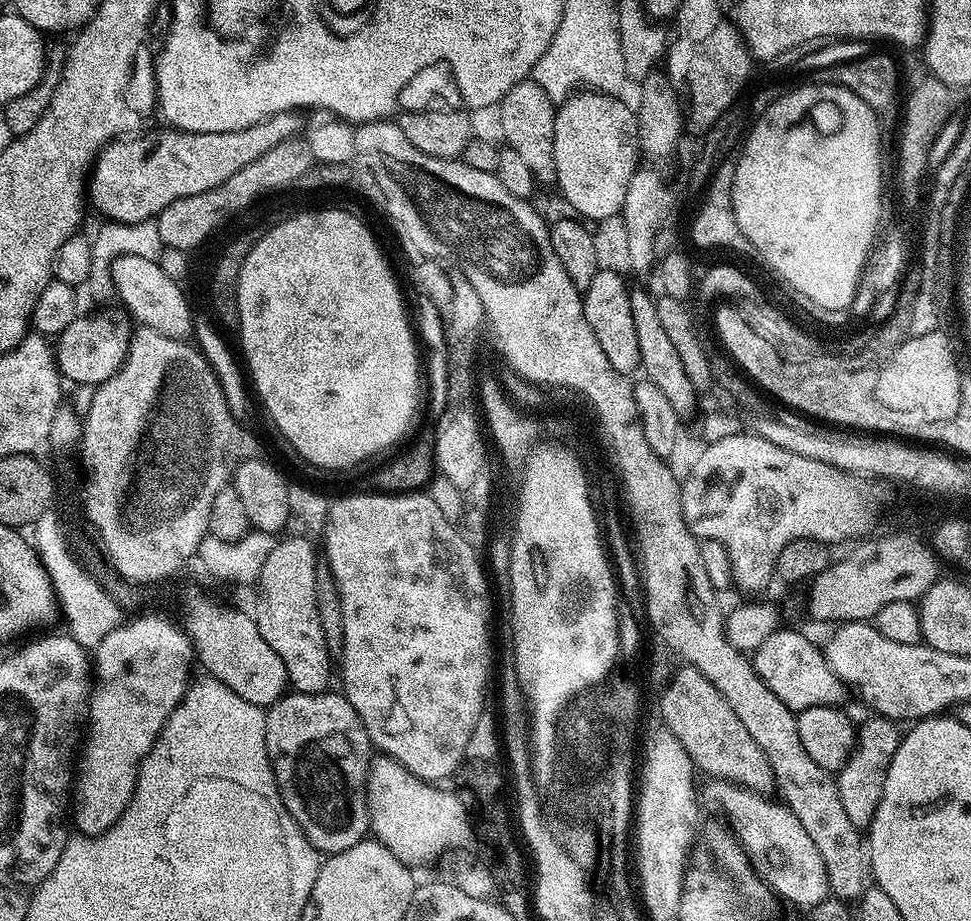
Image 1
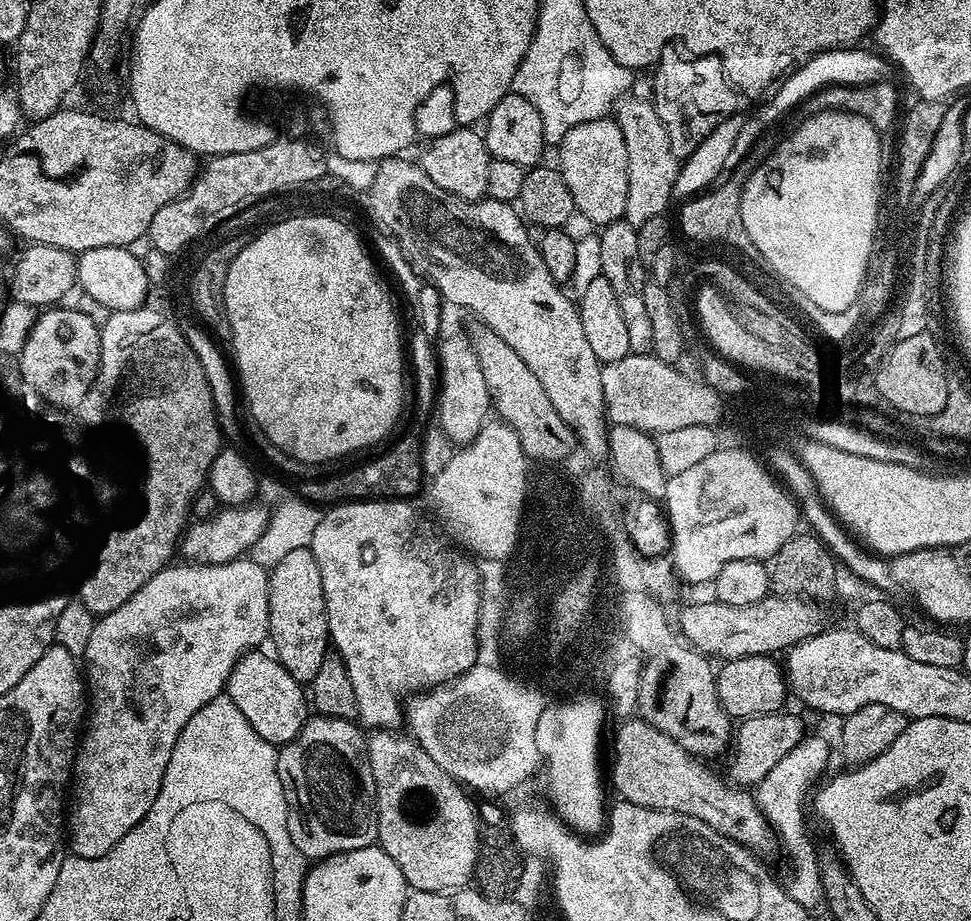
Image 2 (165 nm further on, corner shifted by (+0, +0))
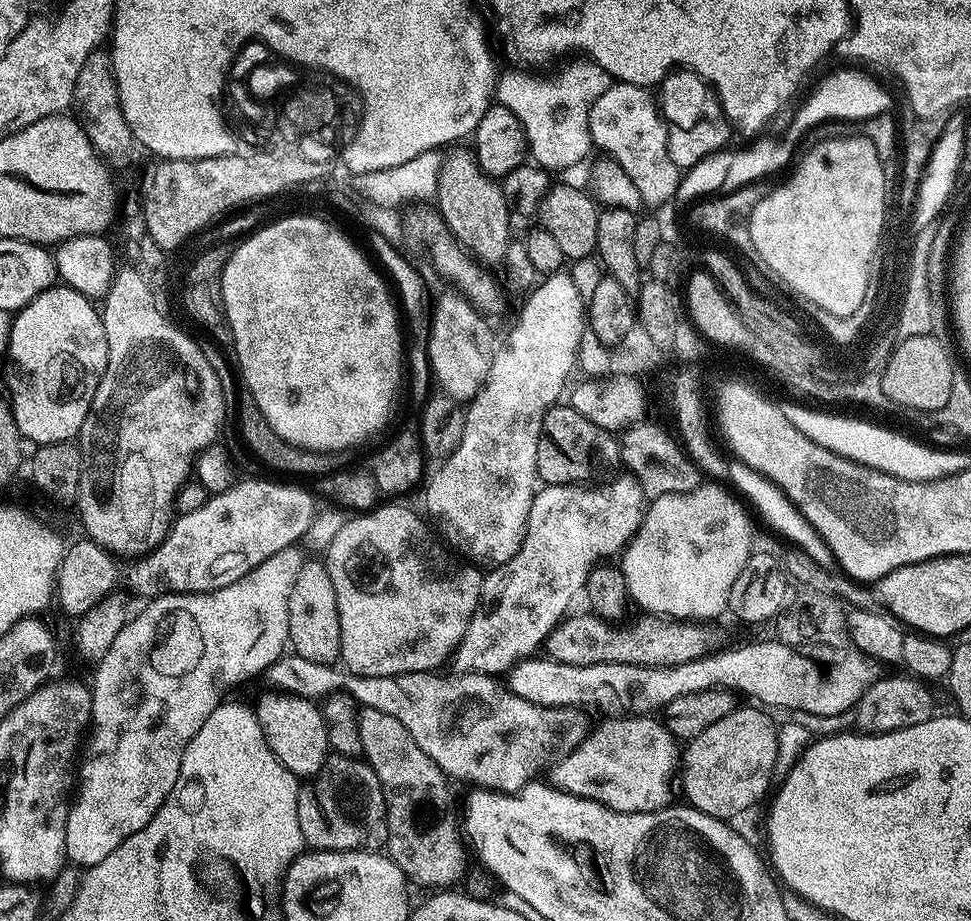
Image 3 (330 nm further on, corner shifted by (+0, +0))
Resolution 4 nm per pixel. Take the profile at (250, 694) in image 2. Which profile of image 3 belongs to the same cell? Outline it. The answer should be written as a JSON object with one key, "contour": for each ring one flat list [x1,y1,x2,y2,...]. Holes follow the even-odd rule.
{"contour":[[272,695,276,696,268,697,254,710,270,750,274,750,278,762,282,762,282,766,286,766,286,770,298,778,319,777,330,759,327,722,324,721,323,711,313,701,303,700,299,696]]}

